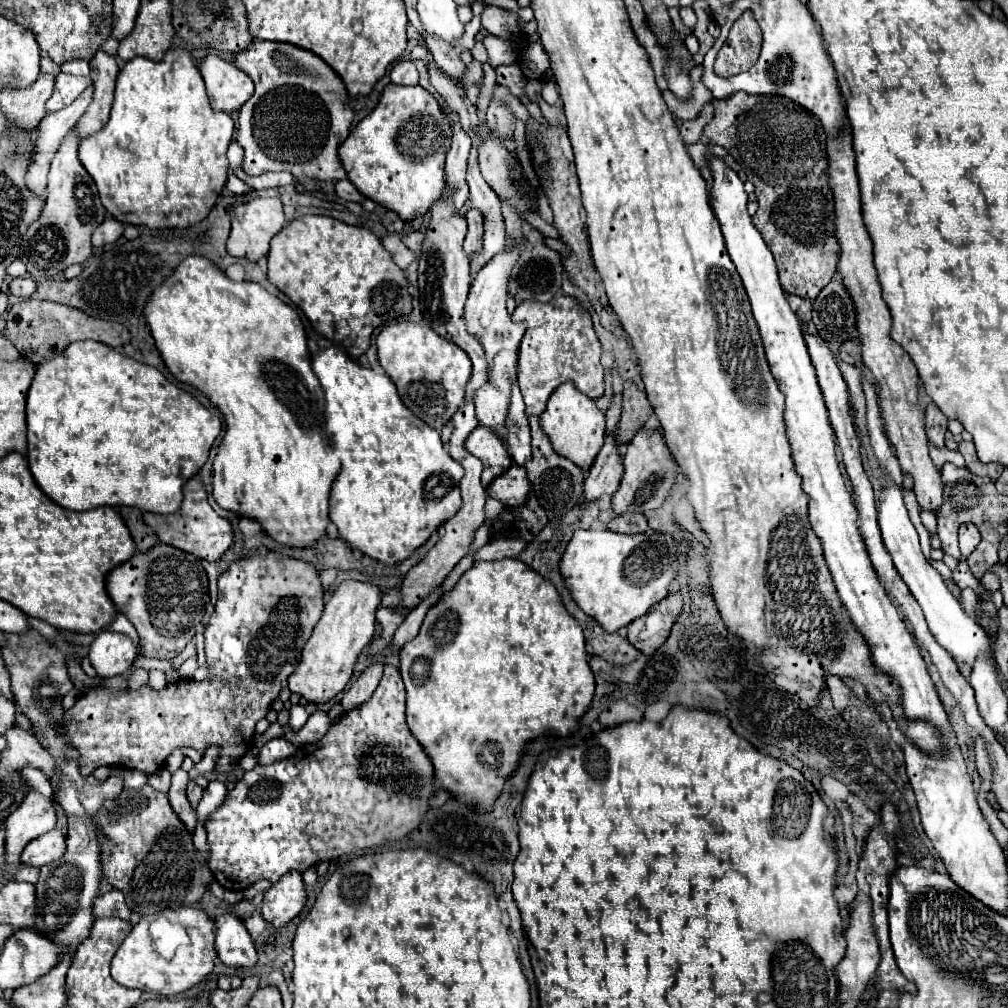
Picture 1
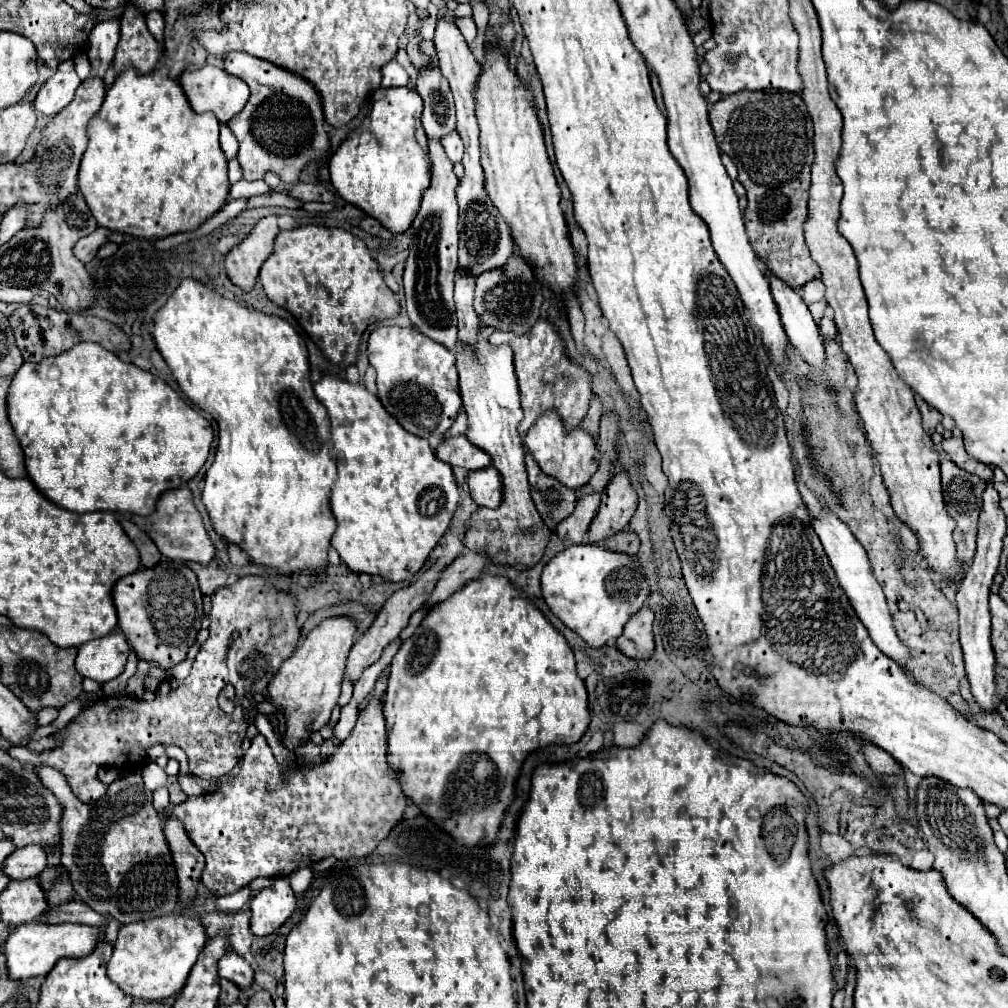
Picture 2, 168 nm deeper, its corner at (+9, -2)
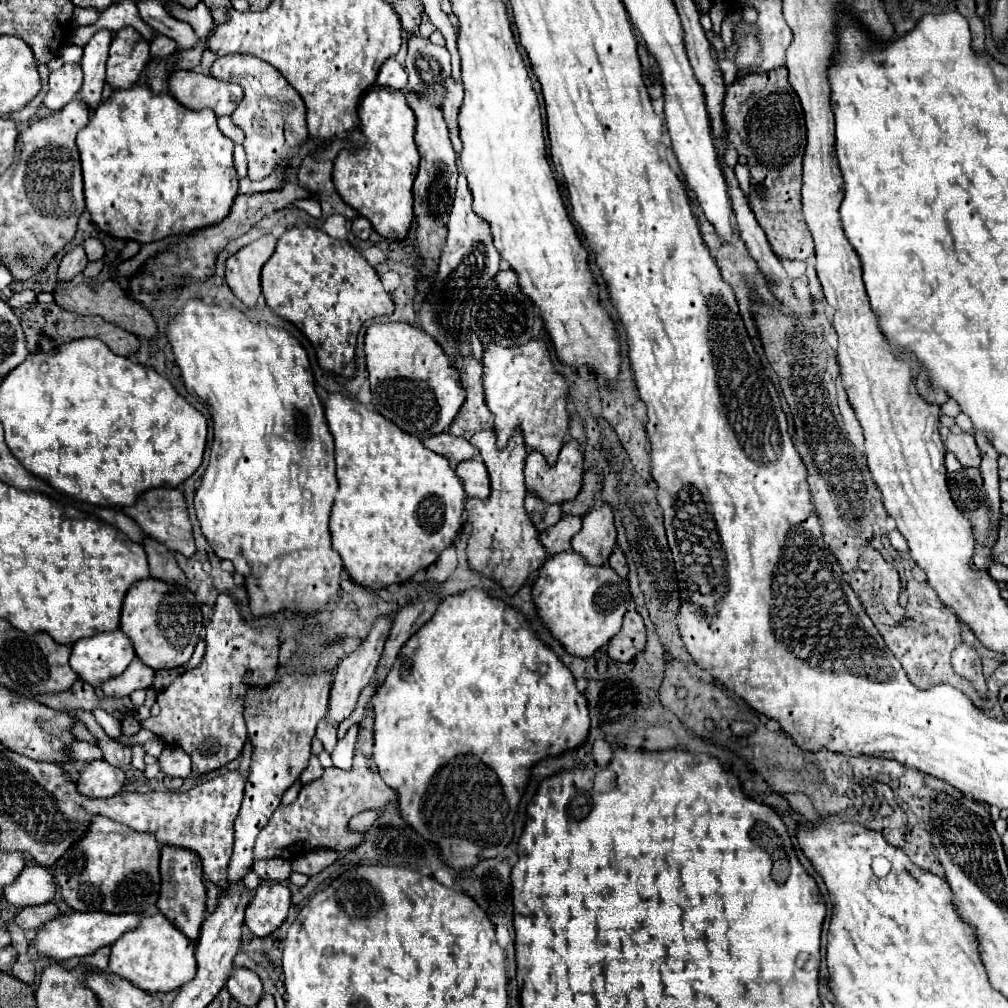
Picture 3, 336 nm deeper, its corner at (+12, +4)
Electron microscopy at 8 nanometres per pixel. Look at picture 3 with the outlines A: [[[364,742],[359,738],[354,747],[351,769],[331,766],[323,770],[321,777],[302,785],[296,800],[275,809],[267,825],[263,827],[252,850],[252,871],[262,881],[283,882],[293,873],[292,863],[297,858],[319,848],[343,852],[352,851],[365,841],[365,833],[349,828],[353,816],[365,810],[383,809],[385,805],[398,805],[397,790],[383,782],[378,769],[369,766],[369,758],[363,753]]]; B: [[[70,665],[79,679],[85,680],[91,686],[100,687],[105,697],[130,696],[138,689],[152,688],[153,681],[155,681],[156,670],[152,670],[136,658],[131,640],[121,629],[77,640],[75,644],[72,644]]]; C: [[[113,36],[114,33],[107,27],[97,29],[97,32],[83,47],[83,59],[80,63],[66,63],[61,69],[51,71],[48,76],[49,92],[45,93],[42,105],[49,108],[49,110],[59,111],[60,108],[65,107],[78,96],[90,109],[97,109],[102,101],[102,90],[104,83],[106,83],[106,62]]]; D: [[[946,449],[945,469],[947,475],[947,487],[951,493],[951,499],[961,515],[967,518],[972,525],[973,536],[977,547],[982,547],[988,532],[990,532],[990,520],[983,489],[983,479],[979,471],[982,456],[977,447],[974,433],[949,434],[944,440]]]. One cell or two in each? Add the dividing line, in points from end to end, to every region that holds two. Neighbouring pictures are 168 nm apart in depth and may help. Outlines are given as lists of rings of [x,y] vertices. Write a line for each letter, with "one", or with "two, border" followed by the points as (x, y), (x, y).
A: two, border (254, 862), (276, 857), (282, 857), (292, 862)
B: two, border (135, 656), (122, 673), (107, 679), (99, 686)
C: two, border (80, 63), (79, 66), (83, 78), (77, 95)
D: two, border (946, 453), (950, 452), (962, 465), (978, 469)

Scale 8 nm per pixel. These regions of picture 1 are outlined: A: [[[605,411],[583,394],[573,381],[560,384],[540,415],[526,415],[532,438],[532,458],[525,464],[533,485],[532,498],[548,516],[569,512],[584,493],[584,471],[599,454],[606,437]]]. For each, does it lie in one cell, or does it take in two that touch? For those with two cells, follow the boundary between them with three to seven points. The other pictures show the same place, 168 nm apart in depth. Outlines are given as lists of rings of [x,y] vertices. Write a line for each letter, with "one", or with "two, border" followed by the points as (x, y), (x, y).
A: two, border (540, 415), (539, 424), (549, 443), (561, 455), (565, 455), (584, 470)

